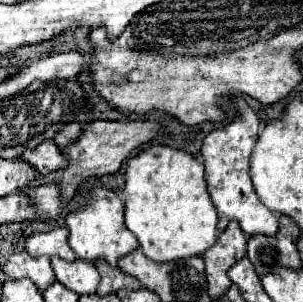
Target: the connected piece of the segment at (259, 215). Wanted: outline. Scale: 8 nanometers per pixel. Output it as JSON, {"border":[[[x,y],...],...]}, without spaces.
{"border":[[[236,100],[236,118],[226,124],[224,128],[212,130],[204,142],[202,142],[202,156],[204,156],[204,166],[206,166],[206,182],[208,182],[208,192],[210,198],[218,210],[218,228],[224,230],[230,220],[238,220],[240,228],[252,236],[252,234],[266,234],[274,236],[278,232],[278,214],[268,210],[260,198],[254,192],[252,180],[248,176],[250,168],[250,154],[252,148],[258,140],[258,126],[260,120],[256,112],[244,102]]]}

